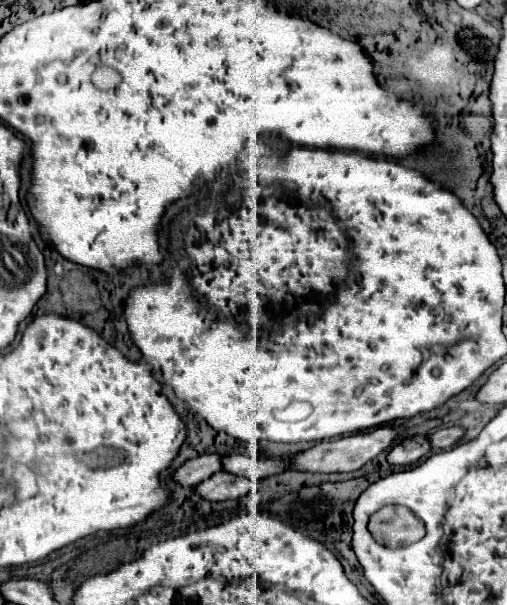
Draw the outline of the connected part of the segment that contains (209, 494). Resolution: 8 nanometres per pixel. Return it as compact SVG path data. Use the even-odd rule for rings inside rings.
M218 472L206 482L196 486L196 492L206 500L234 500L250 494L254 488L250 478L240 478L236 474Z

